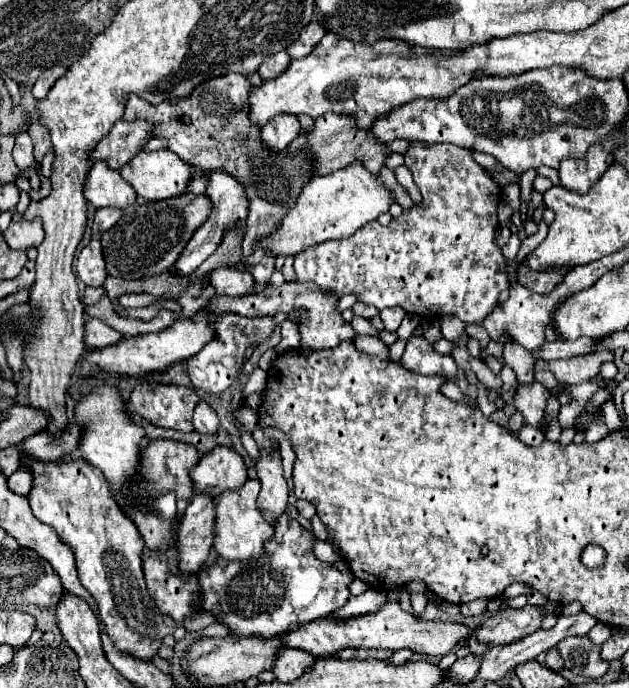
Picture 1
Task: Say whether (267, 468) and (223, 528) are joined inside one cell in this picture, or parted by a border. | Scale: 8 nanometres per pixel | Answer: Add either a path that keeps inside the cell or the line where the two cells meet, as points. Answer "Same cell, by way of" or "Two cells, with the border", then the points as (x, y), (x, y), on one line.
Two cells, with the border (257, 478), (261, 483), (257, 506), (264, 519), (269, 524), (274, 524)

